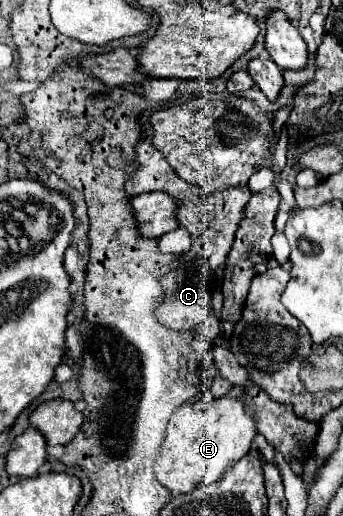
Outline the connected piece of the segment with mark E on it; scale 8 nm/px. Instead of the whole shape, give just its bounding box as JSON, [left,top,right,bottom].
[154,396,254,494]

